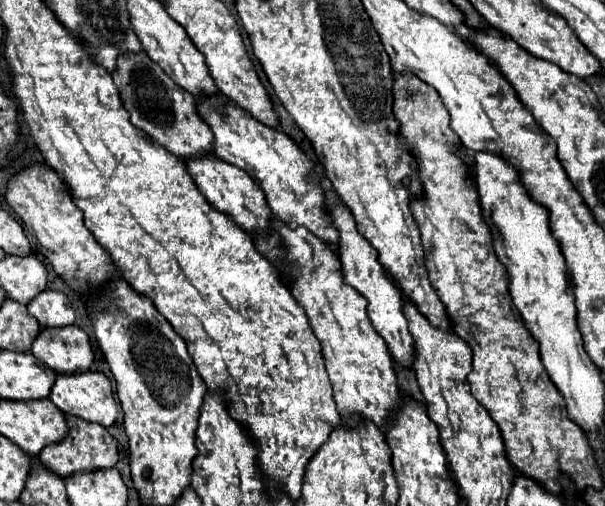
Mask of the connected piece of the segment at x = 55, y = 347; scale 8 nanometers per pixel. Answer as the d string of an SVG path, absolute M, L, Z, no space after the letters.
M73 324L63 328L43 328L31 346L31 354L57 374L75 374L87 370L93 362L89 336Z

